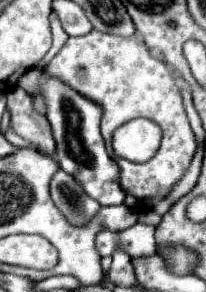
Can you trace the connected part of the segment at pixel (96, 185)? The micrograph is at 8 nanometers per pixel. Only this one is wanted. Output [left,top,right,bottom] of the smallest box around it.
[18,68,124,206]

